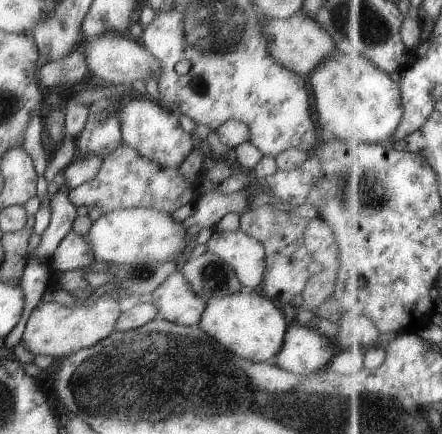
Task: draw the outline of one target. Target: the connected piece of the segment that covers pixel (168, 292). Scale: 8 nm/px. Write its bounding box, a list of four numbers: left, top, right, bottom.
[152,267,206,326]

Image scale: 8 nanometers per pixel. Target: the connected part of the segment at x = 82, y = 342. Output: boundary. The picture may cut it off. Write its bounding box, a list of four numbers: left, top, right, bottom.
[21,294,121,361]

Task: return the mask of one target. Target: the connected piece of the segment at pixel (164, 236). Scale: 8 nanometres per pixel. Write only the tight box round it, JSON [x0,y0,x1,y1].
[85,208,186,266]

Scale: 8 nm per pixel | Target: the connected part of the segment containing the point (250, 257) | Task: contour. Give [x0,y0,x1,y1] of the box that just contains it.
[206,229,266,289]

